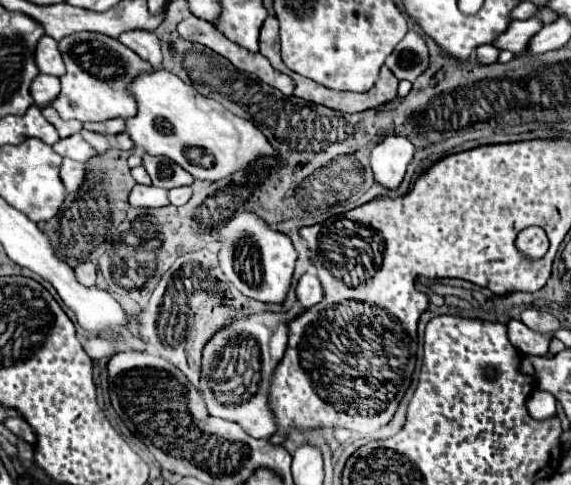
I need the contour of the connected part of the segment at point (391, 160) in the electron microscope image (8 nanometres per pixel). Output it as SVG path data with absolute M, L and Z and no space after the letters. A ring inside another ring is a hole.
M387 136L371 152L371 170L377 184L397 190L411 164L415 146L401 136Z

